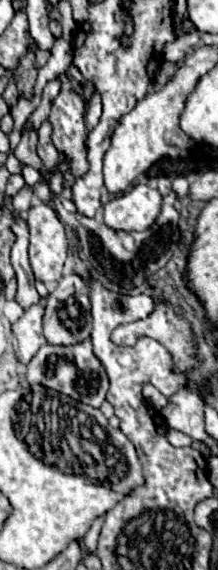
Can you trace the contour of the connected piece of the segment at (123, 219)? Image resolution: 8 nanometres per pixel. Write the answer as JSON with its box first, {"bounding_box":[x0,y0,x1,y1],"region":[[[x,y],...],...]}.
{"bounding_box":[102,183,162,231],"region":[[[138,183],[102,207],[104,223],[114,231],[142,231],[154,223],[160,213],[160,205],[162,195],[158,189]]]}

